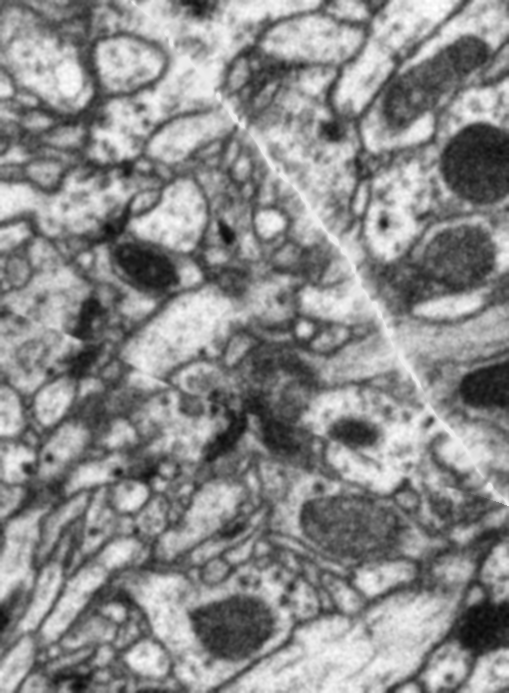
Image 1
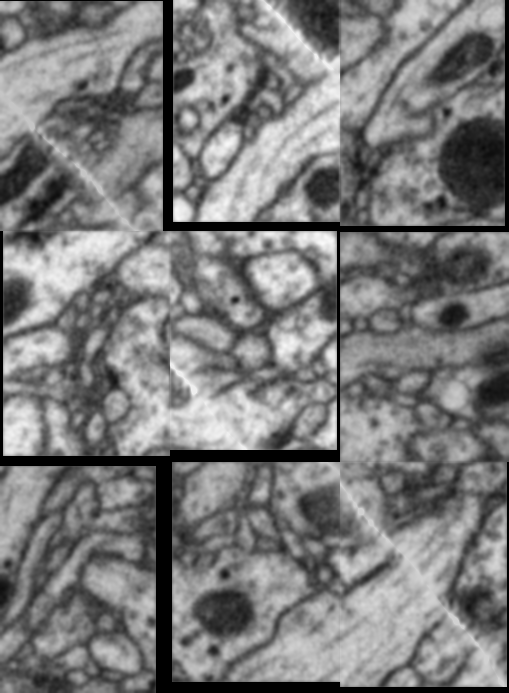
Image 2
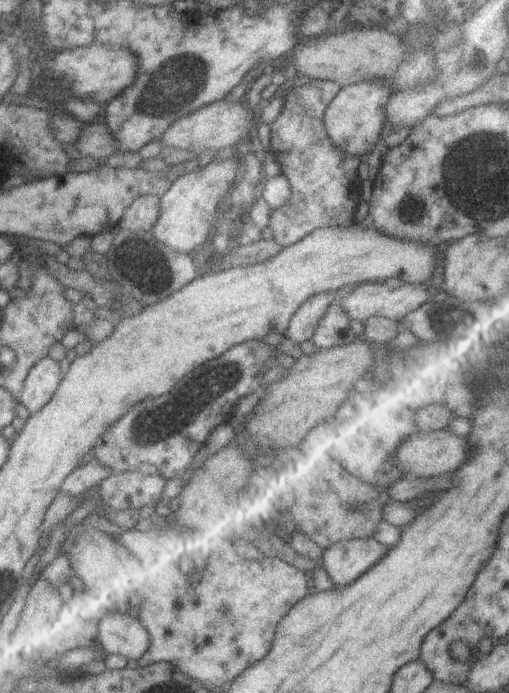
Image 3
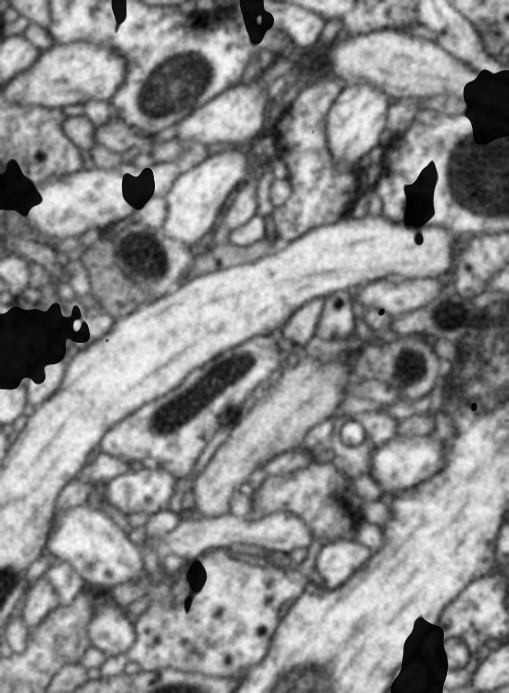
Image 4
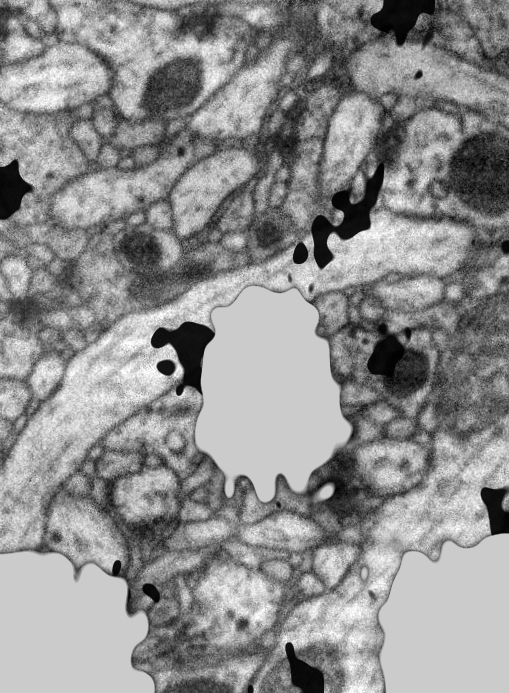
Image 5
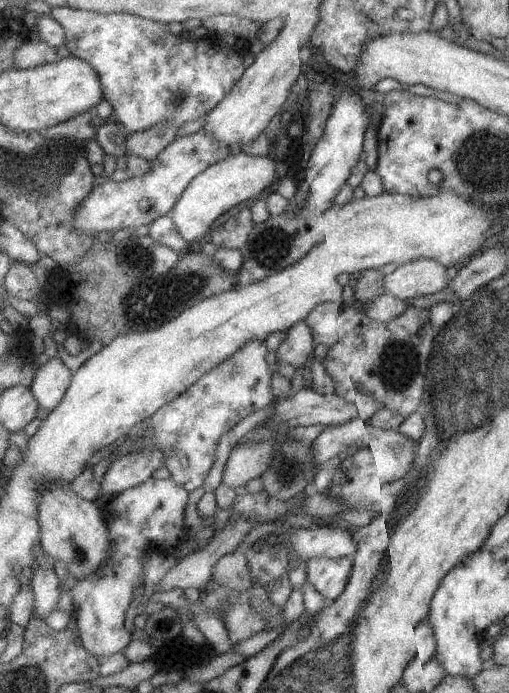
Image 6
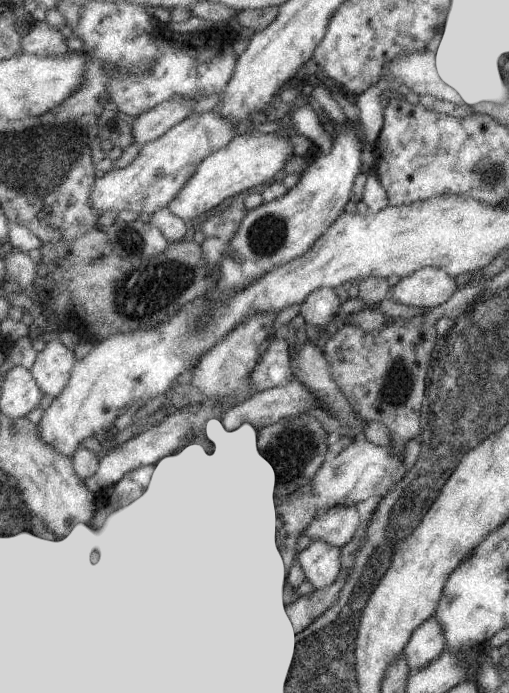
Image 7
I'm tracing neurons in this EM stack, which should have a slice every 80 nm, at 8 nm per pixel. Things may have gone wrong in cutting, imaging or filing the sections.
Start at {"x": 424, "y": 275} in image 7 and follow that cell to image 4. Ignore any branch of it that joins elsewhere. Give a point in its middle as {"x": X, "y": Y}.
{"x": 395, "y": 299}

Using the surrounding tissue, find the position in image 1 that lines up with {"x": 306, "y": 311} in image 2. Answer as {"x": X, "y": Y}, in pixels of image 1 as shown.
{"x": 138, "y": 98}

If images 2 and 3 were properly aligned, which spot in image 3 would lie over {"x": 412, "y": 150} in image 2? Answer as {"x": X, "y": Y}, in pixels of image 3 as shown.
{"x": 415, "y": 163}

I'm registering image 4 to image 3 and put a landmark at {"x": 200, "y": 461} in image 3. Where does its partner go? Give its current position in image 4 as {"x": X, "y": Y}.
{"x": 205, "y": 458}

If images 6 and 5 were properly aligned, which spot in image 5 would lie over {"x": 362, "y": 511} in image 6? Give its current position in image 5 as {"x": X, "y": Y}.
{"x": 360, "y": 499}

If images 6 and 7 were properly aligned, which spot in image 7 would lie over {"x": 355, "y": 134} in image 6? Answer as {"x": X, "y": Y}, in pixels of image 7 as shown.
{"x": 357, "y": 146}

